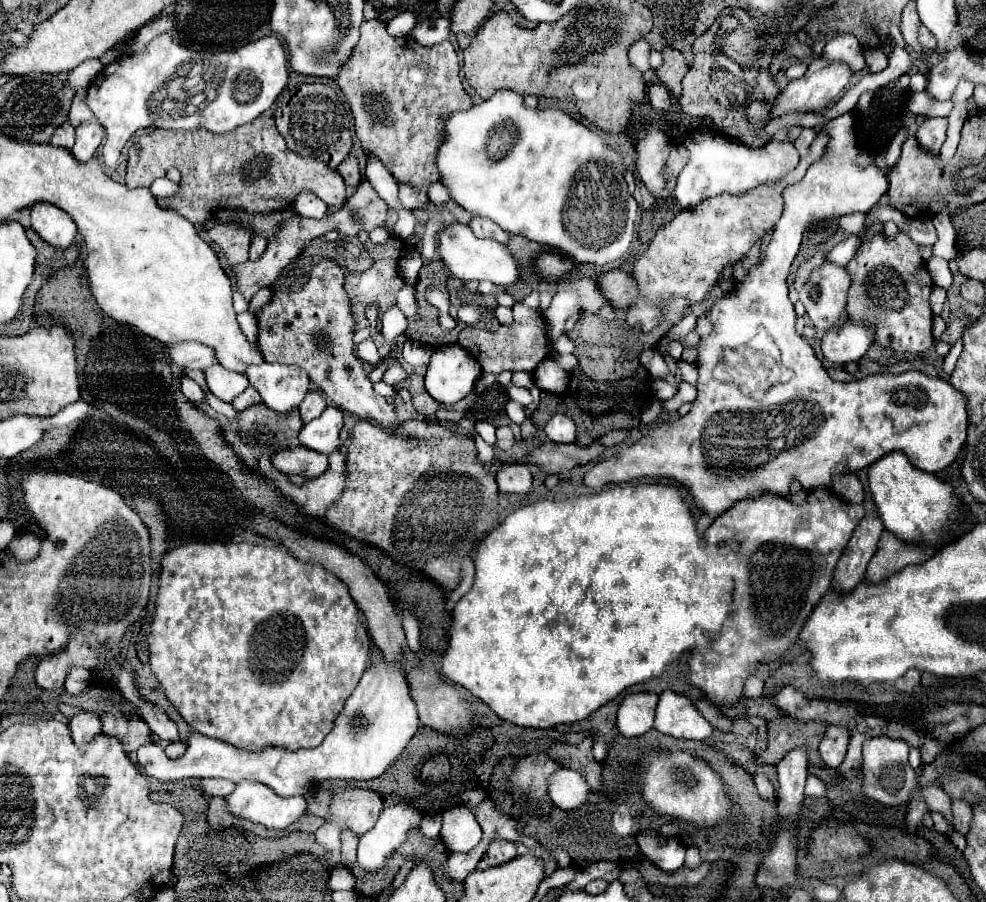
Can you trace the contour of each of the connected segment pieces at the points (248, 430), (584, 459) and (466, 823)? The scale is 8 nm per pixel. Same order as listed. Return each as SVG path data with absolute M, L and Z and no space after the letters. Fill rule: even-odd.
M261 402L261 404L251 406L249 410L243 410L243 412L239 414L237 424L225 422L225 424L221 424L219 430L223 432L223 438L229 442L229 446L231 446L233 452L237 454L237 458L239 458L251 472L263 476L261 470L259 470L259 464L257 464L259 452L265 452L265 456L271 458L271 456L275 454L275 450L285 450L285 448L295 448L295 446L299 446L297 434L299 434L299 430L301 430L301 426L303 426L303 422L301 422L301 418L299 418L299 410L297 410L297 408L291 410L291 412L283 412L283 414L281 414L281 412L275 412L275 410L269 410L269 408L263 406L263 402Z
M595 440L593 444L589 444L587 448L579 448L577 444L541 444L537 446L527 460L539 468L543 468L547 474L559 474L561 470L571 470L573 466L581 464L589 464L593 462L601 452L605 450L605 446Z
M455 806L443 814L441 840L449 852L467 852L481 842L481 826L473 812L463 806Z

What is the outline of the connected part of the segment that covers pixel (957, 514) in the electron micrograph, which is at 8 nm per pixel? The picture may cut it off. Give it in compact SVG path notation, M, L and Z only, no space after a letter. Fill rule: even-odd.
M891 452L877 464L869 466L869 488L873 502L877 504L877 512L883 518L885 530L903 542L935 546L945 538L959 538L965 532L963 500L957 496L957 492L947 482L941 482L935 474L913 468L903 452Z

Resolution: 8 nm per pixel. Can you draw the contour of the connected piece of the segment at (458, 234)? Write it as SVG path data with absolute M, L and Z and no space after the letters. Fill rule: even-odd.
M453 222L453 224L447 224L439 236L437 236L437 250L439 250L439 256L443 260L443 264L447 266L447 270L467 282L467 280L489 280L497 286L507 286L507 284L513 284L519 276L519 266L515 264L511 252L495 242L495 240L483 240L483 238L477 238L473 234L473 230L465 224L459 224L459 222Z

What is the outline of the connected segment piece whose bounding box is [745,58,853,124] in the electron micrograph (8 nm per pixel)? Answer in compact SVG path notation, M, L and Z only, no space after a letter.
M815 58L809 64L809 70L805 72L803 78L791 80L783 92L777 94L777 98L773 102L763 102L763 100L753 100L747 110L745 116L751 124L767 124L771 118L783 116L783 114L791 114L791 112L821 112L827 110L831 100L835 100L849 84L851 80L851 70L847 70L847 66L843 66L843 62L827 62L823 58Z

